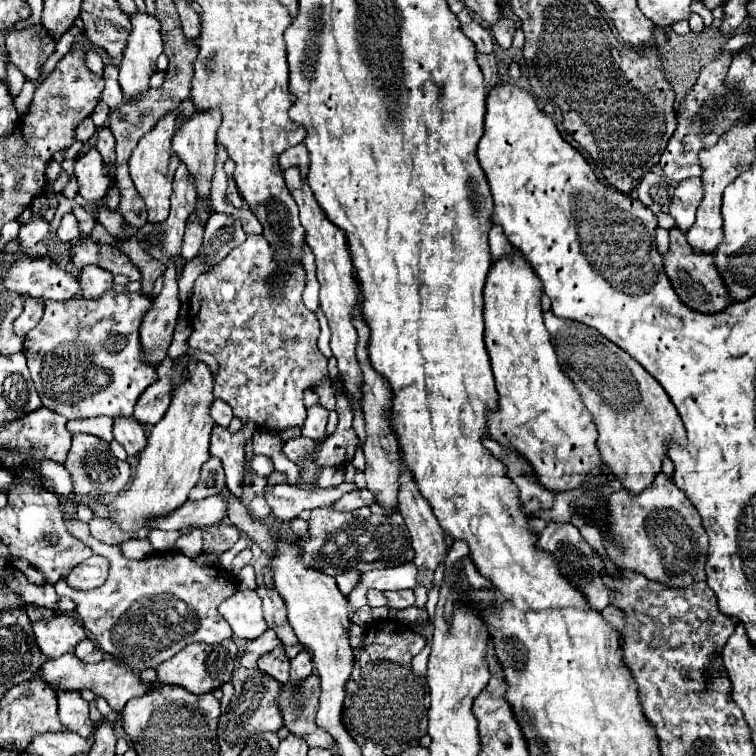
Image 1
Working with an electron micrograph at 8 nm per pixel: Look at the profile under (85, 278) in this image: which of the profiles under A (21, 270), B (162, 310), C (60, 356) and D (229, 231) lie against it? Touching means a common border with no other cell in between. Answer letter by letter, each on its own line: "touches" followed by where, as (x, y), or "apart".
A: touches (79, 285)
B: apart
C: touches (97, 296)
D: apart

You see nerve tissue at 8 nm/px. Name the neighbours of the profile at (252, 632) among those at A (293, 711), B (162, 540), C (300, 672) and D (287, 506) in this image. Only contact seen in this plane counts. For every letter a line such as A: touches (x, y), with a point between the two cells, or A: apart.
A: apart
B: apart
C: apart
D: apart

